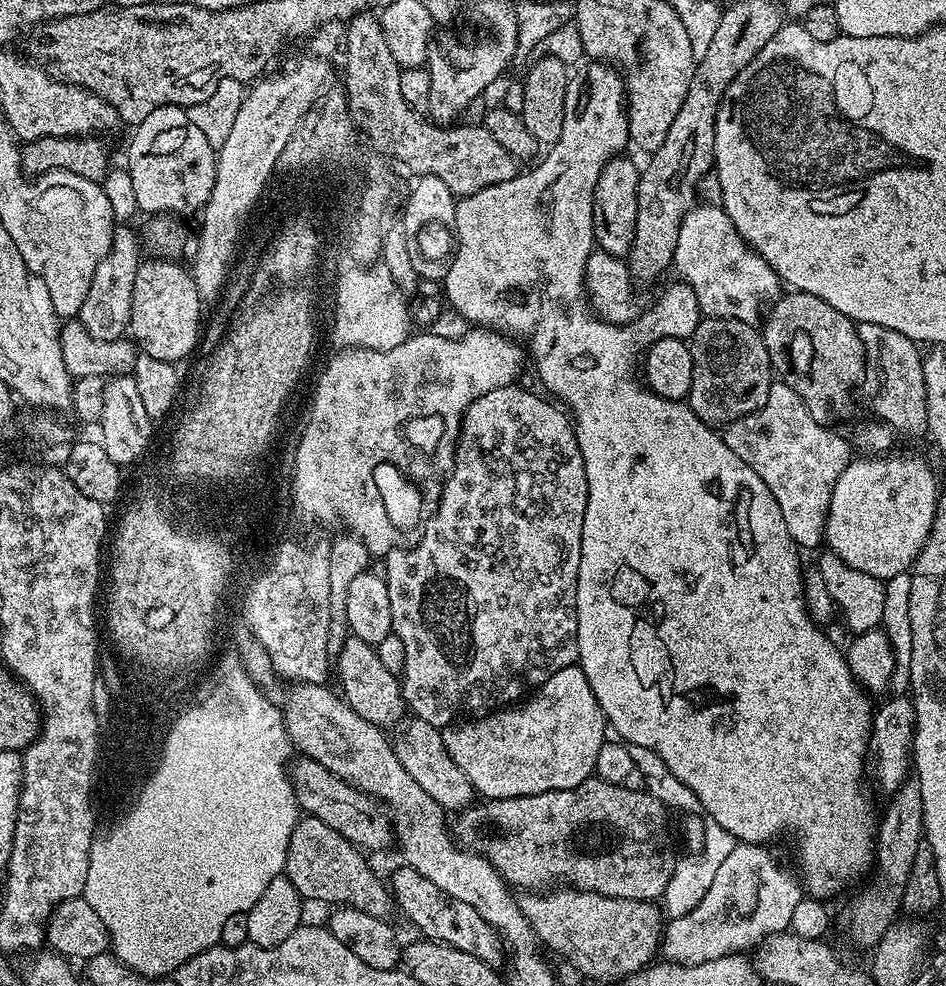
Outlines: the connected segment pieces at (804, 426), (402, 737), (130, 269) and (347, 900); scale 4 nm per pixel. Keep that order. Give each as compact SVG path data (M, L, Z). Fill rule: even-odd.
M773 382L770 386L766 406L744 417L735 425L734 431L736 433L730 436L734 454L738 454L738 458L742 458L742 462L746 462L746 466L750 466L750 470L754 470L754 474L766 482L766 490L774 494L774 502L781 504L782 519L786 522L786 530L790 530L790 538L797 546L804 546L807 540L812 544L821 543L824 540L824 528L828 525L828 507L834 486L854 456L849 441L832 432L836 430L831 427L818 423L810 410L806 410L802 398L798 398L790 386L779 382Z
M415 718L409 719L400 730L391 743L406 774L410 774L410 778L414 778L414 782L418 782L418 786L422 786L422 790L426 790L426 794L430 794L430 798L434 798L434 802L438 802L438 806L449 813L456 814L469 807L473 803L472 796L474 797L472 783L466 774L462 774L462 770L458 770L454 758L450 758L444 745L443 731L430 722Z
M132 226L117 227L112 235L106 258L94 270L90 290L86 290L86 302L82 302L79 321L94 336L102 340L117 340L128 332L128 323L134 302L134 278L142 259L142 240Z
M305 815L297 819L290 834L290 846L286 850L283 875L296 888L297 894L305 901L321 900L331 906L357 908L373 918L388 920L394 912L394 901L390 888L376 877L374 869L368 865L369 857L357 845L352 844L342 834L338 834L317 816Z

